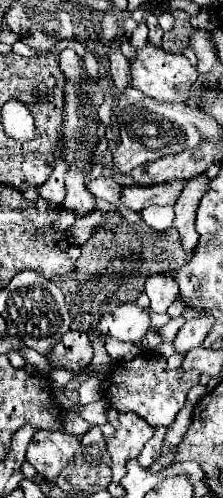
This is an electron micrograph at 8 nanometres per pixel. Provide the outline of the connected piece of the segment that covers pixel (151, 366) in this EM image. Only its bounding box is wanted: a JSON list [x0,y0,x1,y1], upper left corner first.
[102,355,200,429]

